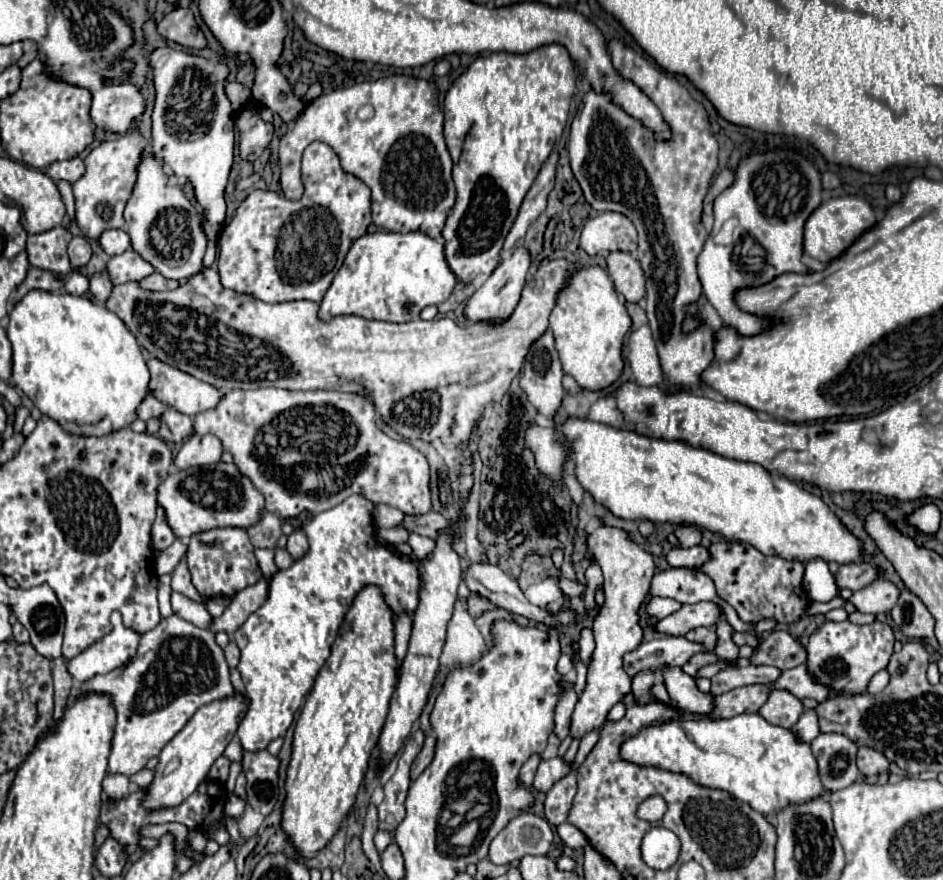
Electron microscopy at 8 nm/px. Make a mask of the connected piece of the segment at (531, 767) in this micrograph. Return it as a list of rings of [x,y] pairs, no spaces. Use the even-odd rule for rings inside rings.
[[[536,754],[536,756],[532,756],[522,768],[520,768],[520,784],[524,786],[524,788],[530,788],[532,786],[532,780],[534,780],[534,774],[536,774],[536,768],[538,768],[538,762],[540,762],[542,758]]]

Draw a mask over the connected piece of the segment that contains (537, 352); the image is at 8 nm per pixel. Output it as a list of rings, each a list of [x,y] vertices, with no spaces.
[[[548,330],[528,352],[524,372],[520,372],[520,386],[534,408],[550,420],[554,420],[566,394],[562,378],[560,356],[554,346],[554,336]]]

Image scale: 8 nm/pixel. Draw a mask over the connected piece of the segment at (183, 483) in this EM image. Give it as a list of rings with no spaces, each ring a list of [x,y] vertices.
[[[208,464],[202,468],[186,468],[172,472],[162,484],[158,484],[158,506],[164,508],[166,522],[178,538],[188,538],[192,534],[220,528],[220,526],[238,526],[248,528],[258,522],[264,498],[252,484],[240,478],[240,472],[234,464]]]

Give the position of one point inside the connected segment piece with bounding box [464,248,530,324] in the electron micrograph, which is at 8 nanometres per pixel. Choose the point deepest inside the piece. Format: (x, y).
(498, 296)

